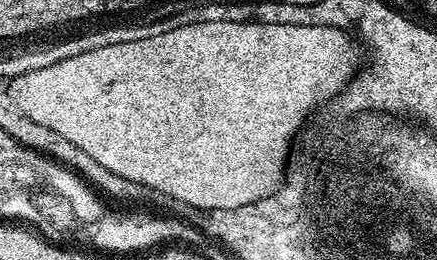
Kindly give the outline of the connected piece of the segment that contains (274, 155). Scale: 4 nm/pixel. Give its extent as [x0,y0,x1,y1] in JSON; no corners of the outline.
[16,22,351,212]

